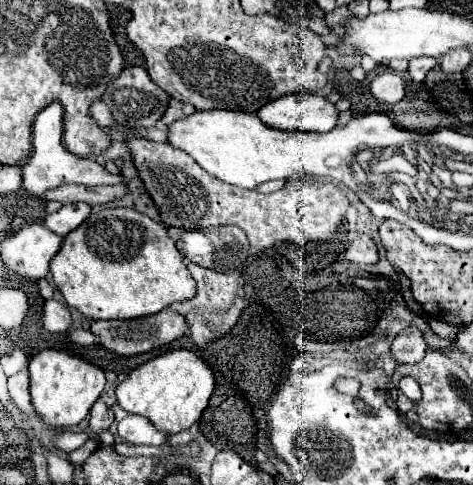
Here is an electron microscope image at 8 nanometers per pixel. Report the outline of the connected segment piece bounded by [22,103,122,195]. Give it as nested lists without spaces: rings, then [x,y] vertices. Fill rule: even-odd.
[[[50,103],[46,109],[42,109],[36,115],[34,121],[34,153],[30,159],[22,165],[22,189],[26,189],[30,195],[42,195],[48,189],[54,189],[56,185],[64,183],[78,183],[78,185],[116,185],[122,181],[120,175],[108,173],[102,165],[98,165],[92,159],[78,157],[74,153],[68,153],[62,147],[62,107],[58,103]]]

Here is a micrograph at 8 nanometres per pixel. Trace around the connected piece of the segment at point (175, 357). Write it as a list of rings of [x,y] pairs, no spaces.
[[[176,349],[136,367],[128,379],[116,387],[116,399],[124,411],[146,417],[158,431],[180,433],[200,419],[212,391],[212,369],[192,351]]]

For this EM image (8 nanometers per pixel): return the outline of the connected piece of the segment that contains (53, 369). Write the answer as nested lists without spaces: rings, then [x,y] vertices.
[[[44,349],[32,355],[28,363],[28,373],[30,373],[32,407],[38,419],[44,423],[44,427],[52,431],[78,425],[90,413],[90,407],[100,397],[106,385],[106,377],[102,369],[70,353],[54,351],[54,349]]]

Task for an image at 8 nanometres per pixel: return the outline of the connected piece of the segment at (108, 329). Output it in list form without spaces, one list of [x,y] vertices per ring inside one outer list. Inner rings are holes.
[[[162,309],[156,315],[150,317],[140,317],[140,319],[128,319],[128,321],[92,321],[90,325],[92,335],[96,335],[98,343],[116,353],[116,355],[136,355],[136,353],[144,353],[150,351],[154,347],[166,345],[174,339],[178,339],[180,335],[184,335],[186,331],[186,321],[180,313],[172,311],[172,309]]]

